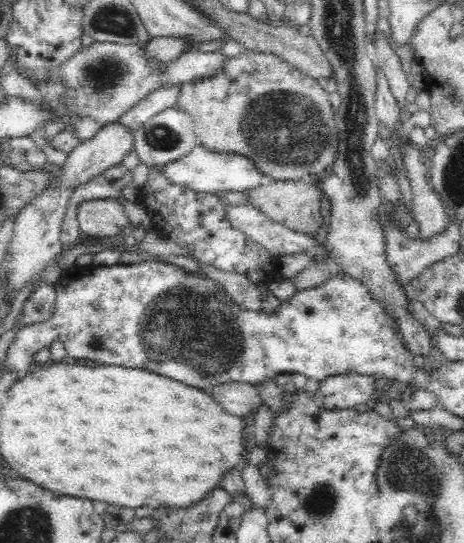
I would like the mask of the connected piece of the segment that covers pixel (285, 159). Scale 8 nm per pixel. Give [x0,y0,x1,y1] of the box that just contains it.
[177,51,338,181]

